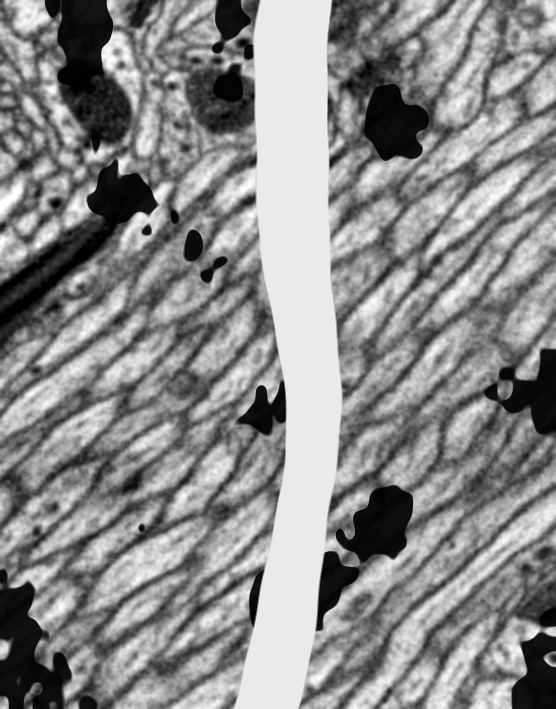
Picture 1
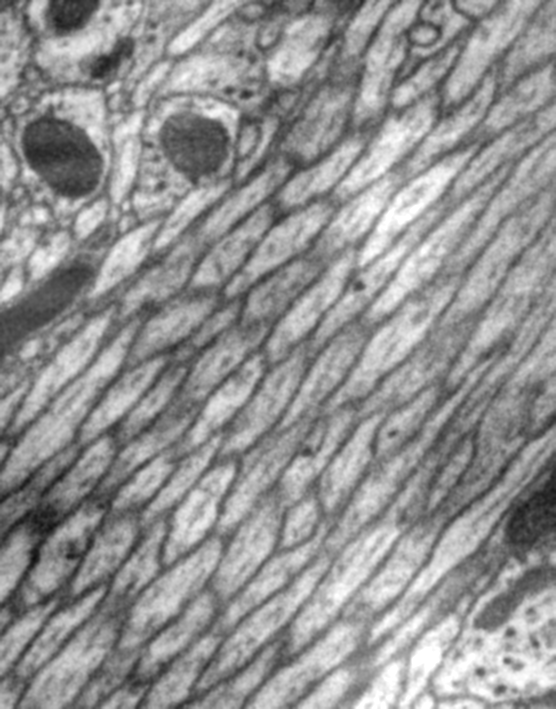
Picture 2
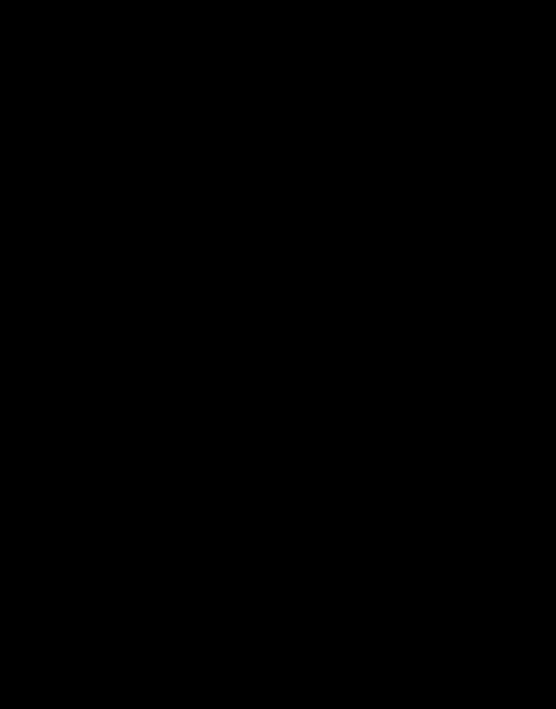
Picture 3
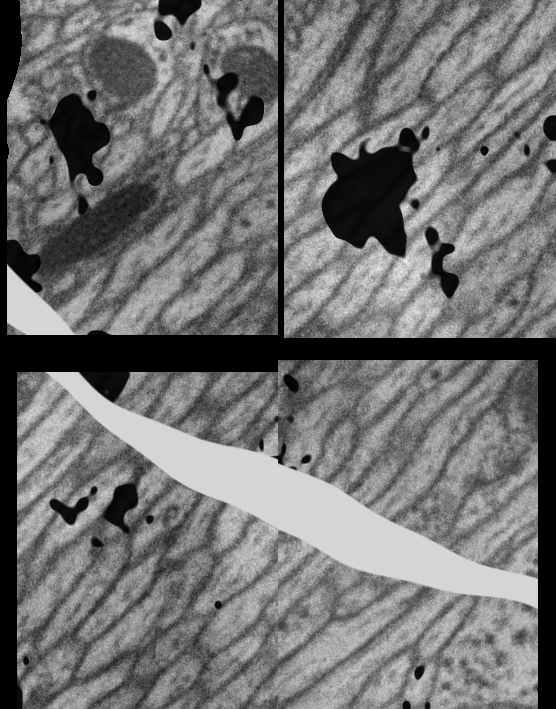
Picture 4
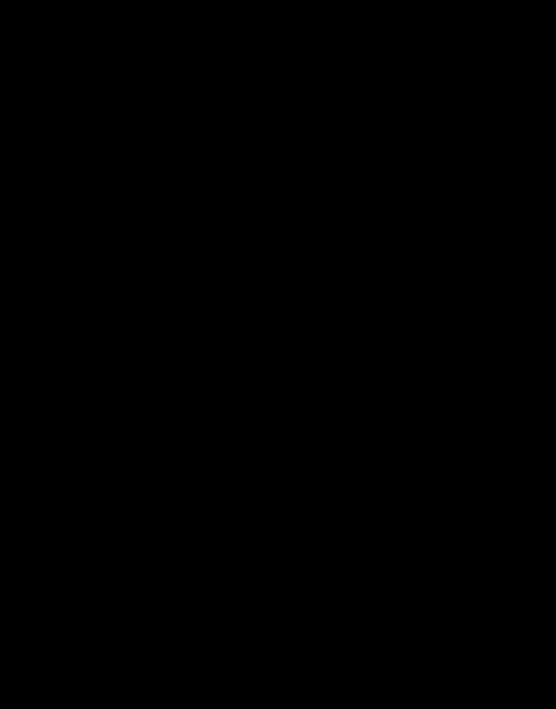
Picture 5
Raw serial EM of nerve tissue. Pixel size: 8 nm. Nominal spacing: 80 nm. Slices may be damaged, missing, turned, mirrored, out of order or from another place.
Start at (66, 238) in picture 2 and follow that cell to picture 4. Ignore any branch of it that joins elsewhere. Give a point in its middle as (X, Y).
(125, 152)

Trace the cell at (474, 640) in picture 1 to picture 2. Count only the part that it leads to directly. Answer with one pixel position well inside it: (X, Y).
(429, 649)

